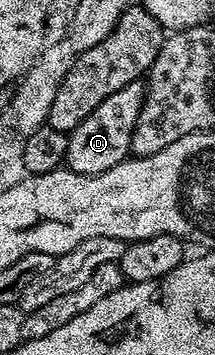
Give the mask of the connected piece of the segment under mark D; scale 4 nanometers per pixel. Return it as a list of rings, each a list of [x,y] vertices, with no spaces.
[[[142,80],[129,83],[121,91],[109,95],[101,107],[97,107],[76,129],[67,134],[66,168],[88,177],[101,175],[122,161],[128,160],[133,143],[133,131],[137,127],[137,115],[141,115],[145,85]]]

